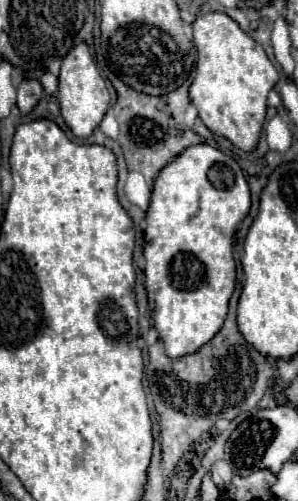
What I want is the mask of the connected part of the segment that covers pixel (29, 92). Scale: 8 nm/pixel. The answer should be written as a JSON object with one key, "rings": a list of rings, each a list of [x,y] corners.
{"rings":[[[26,79],[18,85],[18,107],[22,113],[28,113],[44,95],[44,89],[38,79]]]}

